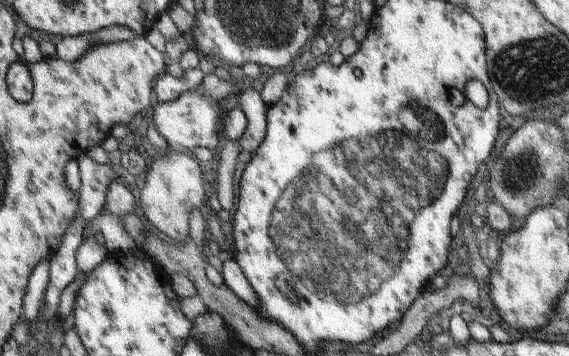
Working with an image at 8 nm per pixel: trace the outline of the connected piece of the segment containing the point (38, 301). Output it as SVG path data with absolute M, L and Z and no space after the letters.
M43 259L34 269L24 299L24 314L28 321L34 322L40 317L40 311L46 301L46 291L51 280L50 259Z

